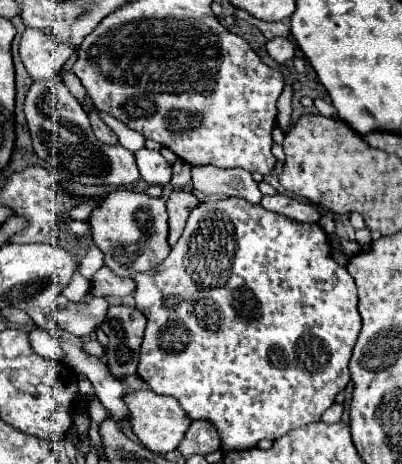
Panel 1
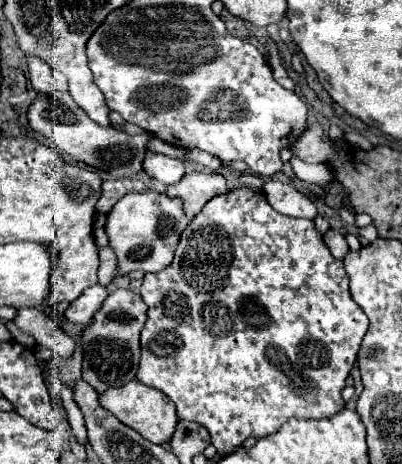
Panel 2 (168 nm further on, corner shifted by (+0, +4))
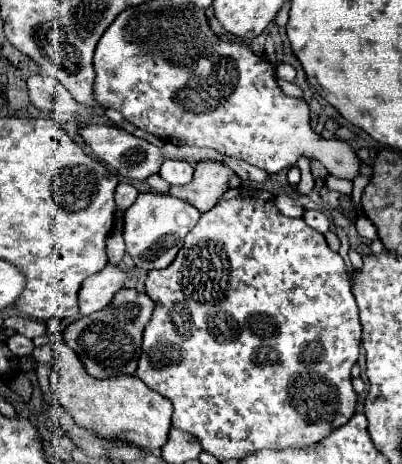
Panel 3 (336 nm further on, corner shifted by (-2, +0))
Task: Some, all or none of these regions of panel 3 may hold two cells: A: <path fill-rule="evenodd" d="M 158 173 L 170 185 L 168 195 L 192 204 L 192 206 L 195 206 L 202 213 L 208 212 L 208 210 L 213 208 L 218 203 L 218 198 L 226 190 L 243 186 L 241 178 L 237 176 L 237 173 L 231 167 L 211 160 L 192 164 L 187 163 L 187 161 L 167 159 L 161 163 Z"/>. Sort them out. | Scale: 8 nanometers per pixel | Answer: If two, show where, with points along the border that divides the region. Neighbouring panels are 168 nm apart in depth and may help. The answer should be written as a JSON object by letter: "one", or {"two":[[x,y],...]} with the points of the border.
{"A":{"two":[[194,164],[192,177],[189,182],[182,185],[170,185]]}}

